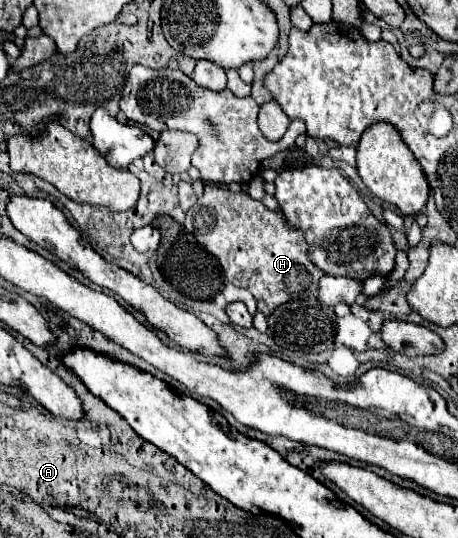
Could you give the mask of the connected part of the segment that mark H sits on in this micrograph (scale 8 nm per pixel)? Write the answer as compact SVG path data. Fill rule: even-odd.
M207 184L203 196L187 212L183 226L207 252L217 256L227 282L255 296L257 310L265 316L285 302L311 298L319 292L319 280L325 272L309 260L303 230L289 226L281 212L265 208L249 194L235 194L229 188Z

